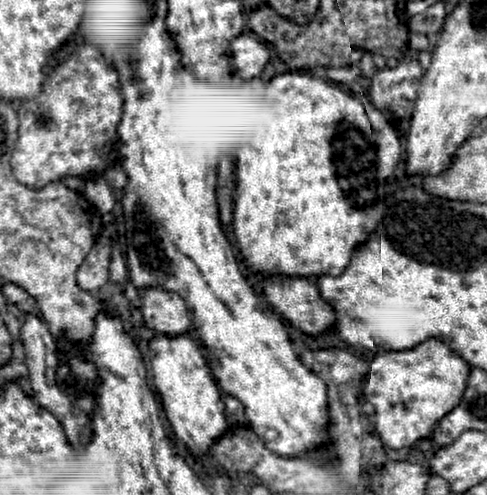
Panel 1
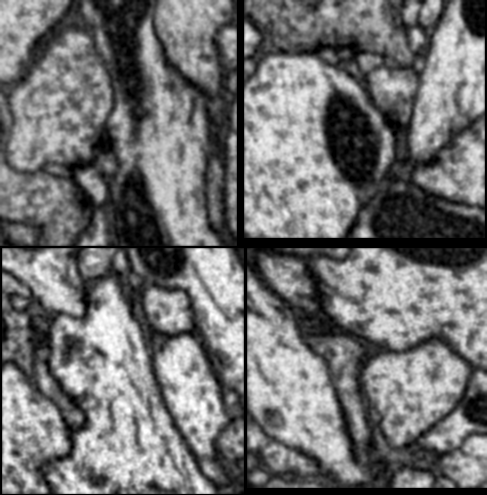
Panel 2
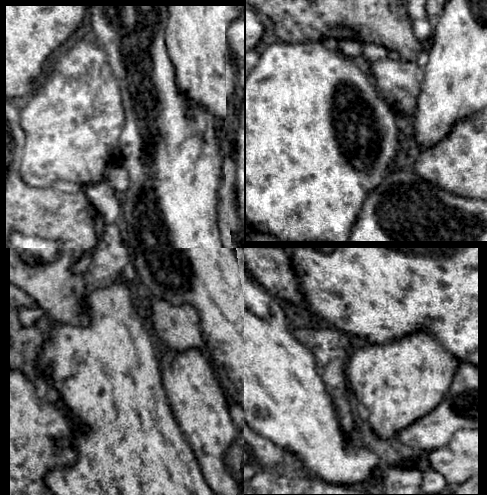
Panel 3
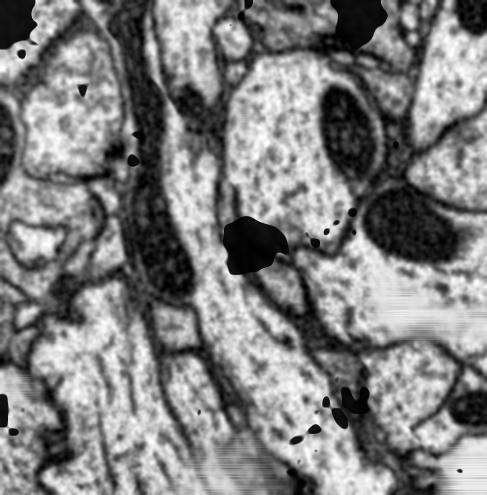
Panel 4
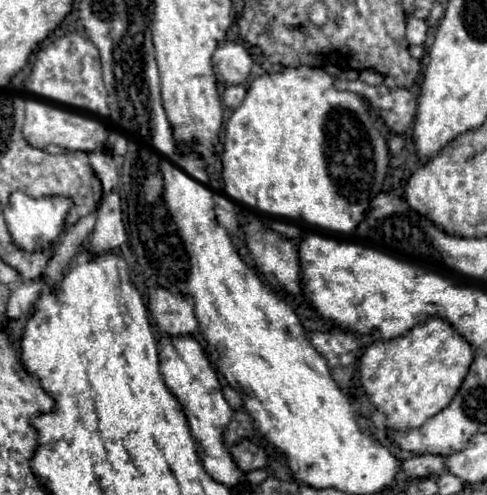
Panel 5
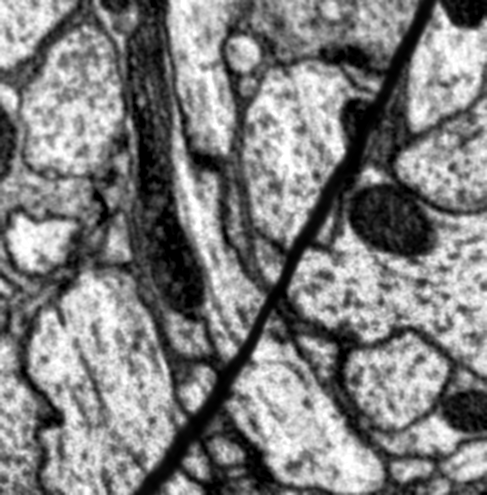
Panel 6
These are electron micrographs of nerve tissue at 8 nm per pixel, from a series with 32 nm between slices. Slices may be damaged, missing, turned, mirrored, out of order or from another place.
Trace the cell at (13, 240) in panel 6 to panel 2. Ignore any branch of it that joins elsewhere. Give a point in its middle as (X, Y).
(21, 235)

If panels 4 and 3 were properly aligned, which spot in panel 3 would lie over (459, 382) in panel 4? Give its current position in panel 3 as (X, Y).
(456, 377)

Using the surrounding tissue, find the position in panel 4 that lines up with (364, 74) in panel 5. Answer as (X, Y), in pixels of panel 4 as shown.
(360, 57)

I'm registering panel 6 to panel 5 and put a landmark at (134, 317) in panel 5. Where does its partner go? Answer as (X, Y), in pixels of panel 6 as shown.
(145, 335)

